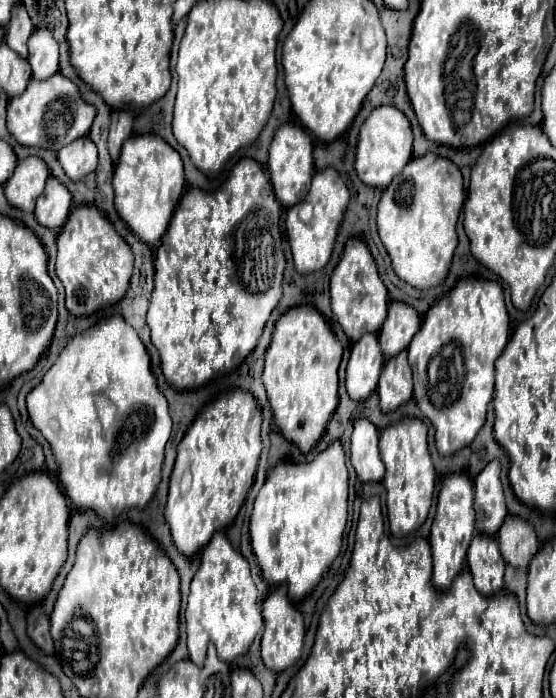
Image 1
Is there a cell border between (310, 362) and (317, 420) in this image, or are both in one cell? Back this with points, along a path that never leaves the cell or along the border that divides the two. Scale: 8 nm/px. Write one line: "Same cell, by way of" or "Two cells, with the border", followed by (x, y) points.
Same cell, by way of (308, 390)

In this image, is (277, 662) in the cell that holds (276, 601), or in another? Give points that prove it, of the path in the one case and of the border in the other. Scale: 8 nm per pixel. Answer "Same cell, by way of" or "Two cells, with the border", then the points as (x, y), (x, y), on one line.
Same cell, by way of (281, 646), (278, 660)

